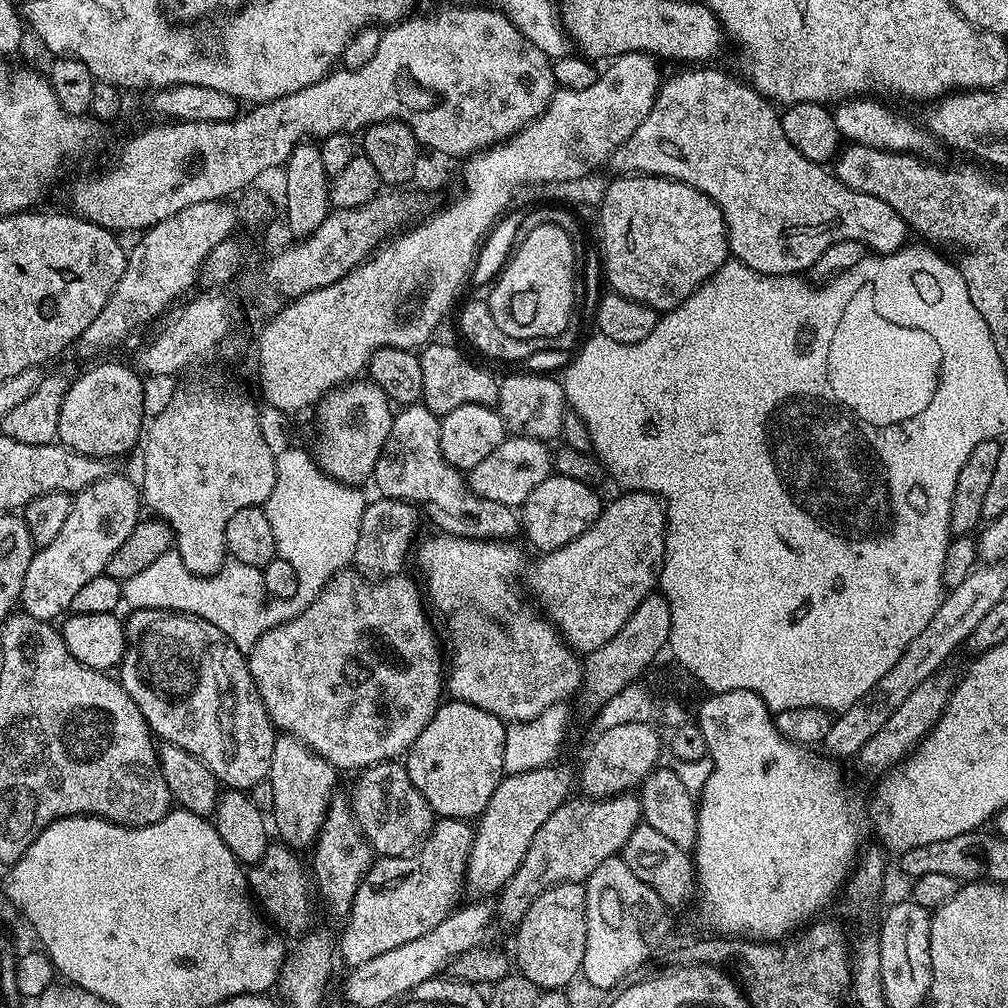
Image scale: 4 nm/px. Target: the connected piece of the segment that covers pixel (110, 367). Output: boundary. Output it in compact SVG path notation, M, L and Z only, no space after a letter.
M96 362L92 369L89 372L84 372L81 374L77 380L73 379L68 385L68 393L66 398L62 402L62 410L58 414L58 430L56 435L58 437L59 443L64 444L70 450L74 450L78 454L83 456L93 456L94 458L102 458L103 460L115 461L116 456L124 456L132 447L139 445L142 440L142 433L146 428L146 416L144 420L144 384L140 379L142 379L141 373L137 371L135 367L129 366L127 368L124 364L98 364L102 362Z

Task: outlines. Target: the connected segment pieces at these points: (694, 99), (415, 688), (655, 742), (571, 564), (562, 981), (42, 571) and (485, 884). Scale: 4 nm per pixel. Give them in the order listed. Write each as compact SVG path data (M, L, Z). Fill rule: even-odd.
M692 66L689 67L692 68L689 72L676 72L669 80L667 77L661 83L660 92L656 96L656 101L650 110L650 114L646 114L646 118L638 126L638 130L634 130L634 134L630 134L630 138L626 138L626 142L622 142L622 146L618 146L618 150L614 150L610 161L610 168L613 168L613 173L665 176L671 180L694 186L694 190L706 194L722 210L724 223L728 225L729 253L735 259L743 262L750 270L761 272L762 274L794 276L807 273L814 261L831 244L842 242L843 240L860 240L864 243L865 249L876 254L897 252L898 249L905 247L909 243L910 229L908 224L900 217L898 210L894 210L894 206L886 206L886 202L882 202L882 198L874 198L874 194L850 190L850 186L846 186L836 179L835 175L825 165L815 164L810 158L802 158L802 154L798 154L798 150L794 150L794 146L790 146L790 141L787 140L786 134L782 134L777 109L765 97L761 96L751 84L740 78L735 80L734 77L727 76L726 73L719 72L718 69L712 67L716 66Z
M345 570L333 578L320 591L318 598L314 598L314 602L304 607L302 614L289 616L278 627L269 628L266 634L262 634L262 638L258 638L252 651L247 653L248 669L252 675L252 681L256 684L256 693L262 698L272 724L281 733L298 738L306 747L317 752L322 758L326 758L326 762L330 762L338 770L344 770L344 768L363 770L375 764L392 762L403 757L418 738L418 734L426 730L430 718L434 718L434 714L442 703L440 692L442 696L446 688L446 660L443 655L440 657L440 644L436 641L436 632L432 629L424 608L426 609L426 604L422 599L417 581L415 584L414 581L407 580L404 574L393 574L379 582L369 582L359 572Z
M630 722L603 729L600 736L595 740L592 748L589 750L583 764L581 772L578 772L578 784L580 784L587 797L593 799L603 799L605 796L621 795L635 786L649 775L653 768L659 763L660 748L662 752L662 738L651 727L652 724L647 722Z
M624 490L619 494L621 496L614 497L609 504L607 501L601 507L598 519L585 532L578 534L574 542L566 542L566 546L558 550L543 553L536 558L540 560L533 564L531 561L526 572L527 591L534 597L543 615L555 624L568 647L577 654L587 654L598 650L598 646L606 646L606 642L610 642L610 638L626 626L630 614L638 610L647 596L653 595L660 583L660 571L664 565L664 531L668 525L664 502L653 492Z
M559 884L550 890L546 890L542 894L538 894L534 898L534 902L530 902L530 910L526 910L526 914L520 919L516 932L516 956L514 952L514 964L518 967L519 975L530 978L530 982L534 982L536 987L541 990L564 990L568 983L575 975L582 972L584 967L584 955L586 954L586 898L584 897L584 884Z
M119 474L102 478L75 493L62 531L55 536L54 542L45 548L36 548L32 553L30 570L26 570L26 578L22 582L19 607L39 620L52 622L57 619L55 616L63 617L71 609L74 594L78 594L79 588L86 586L90 578L104 575L110 554L130 538L130 530L134 530L141 519L140 489Z
M535 768L519 772L513 776L505 775L498 782L486 810L475 821L472 849L468 855L468 869L464 875L467 895L472 898L492 898L503 888L504 883L522 866L538 826L558 810L569 799L568 792L574 788L574 772L568 768Z

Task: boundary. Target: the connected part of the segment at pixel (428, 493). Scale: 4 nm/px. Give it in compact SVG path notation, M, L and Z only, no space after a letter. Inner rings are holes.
M423 402L401 407L393 415L386 446L376 463L374 485L381 497L389 500L406 500L419 506L437 524L441 533L461 536L467 540L515 541L522 532L517 509L490 502L490 498L473 496L463 490L465 477L460 469L450 466L440 449L440 421Z

